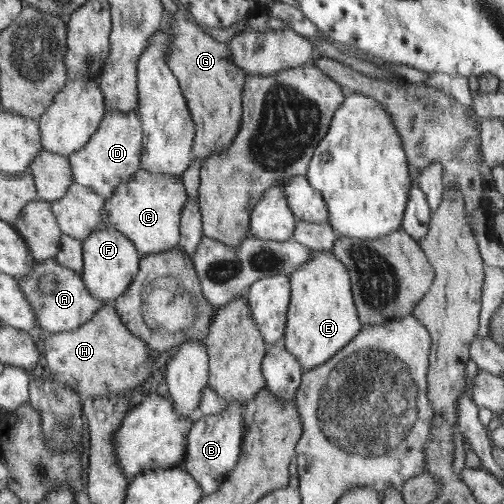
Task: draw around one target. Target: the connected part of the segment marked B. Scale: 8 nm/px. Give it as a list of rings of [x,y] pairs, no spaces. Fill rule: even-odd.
[[[241,401],[229,402],[225,411],[217,415],[204,415],[194,423],[189,434],[187,460],[182,465],[210,495],[220,490],[221,484],[240,462],[245,431],[245,404]]]

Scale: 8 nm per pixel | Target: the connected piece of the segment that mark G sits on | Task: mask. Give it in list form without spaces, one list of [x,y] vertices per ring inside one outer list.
[[[179,14],[170,16],[169,27],[173,27],[173,42],[167,63],[180,81],[188,108],[196,121],[196,142],[193,157],[202,162],[213,152],[224,152],[241,130],[244,120],[244,88],[250,74],[237,66],[232,49],[218,42],[214,36],[201,29],[196,22],[189,22]]]

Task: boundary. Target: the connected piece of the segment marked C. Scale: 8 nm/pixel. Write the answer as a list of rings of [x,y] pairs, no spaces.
[[[140,169],[131,182],[117,187],[104,208],[102,224],[113,225],[133,240],[141,256],[156,255],[180,244],[181,216],[190,196],[183,177]]]

